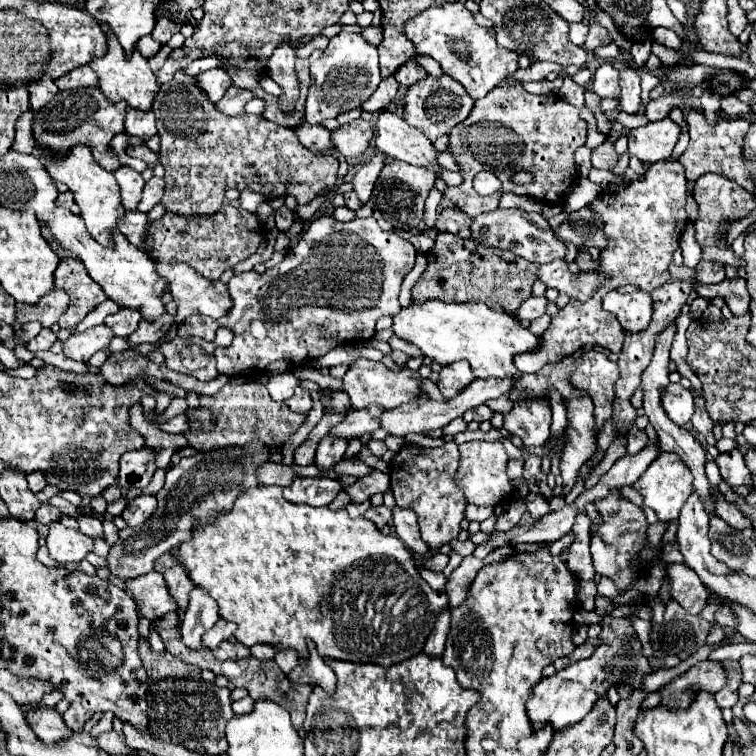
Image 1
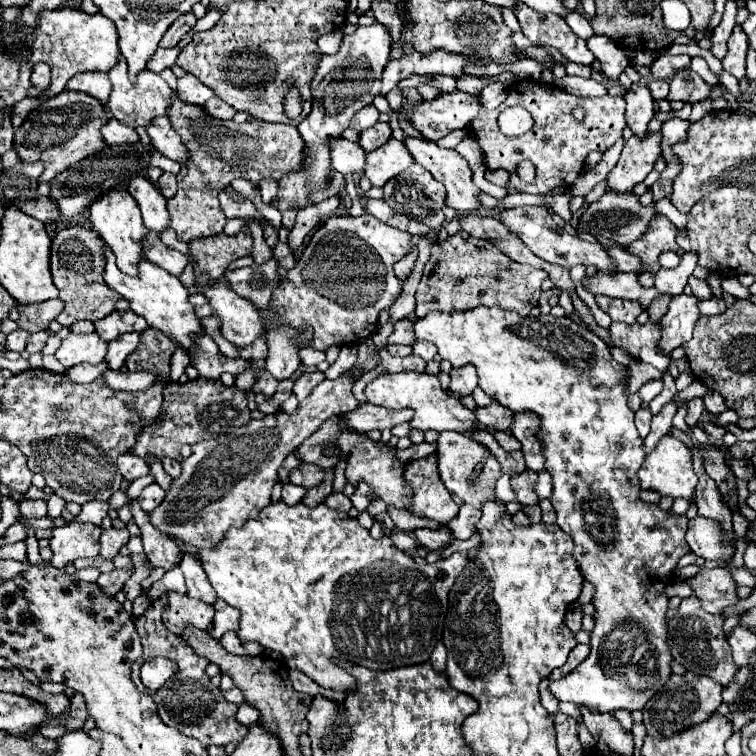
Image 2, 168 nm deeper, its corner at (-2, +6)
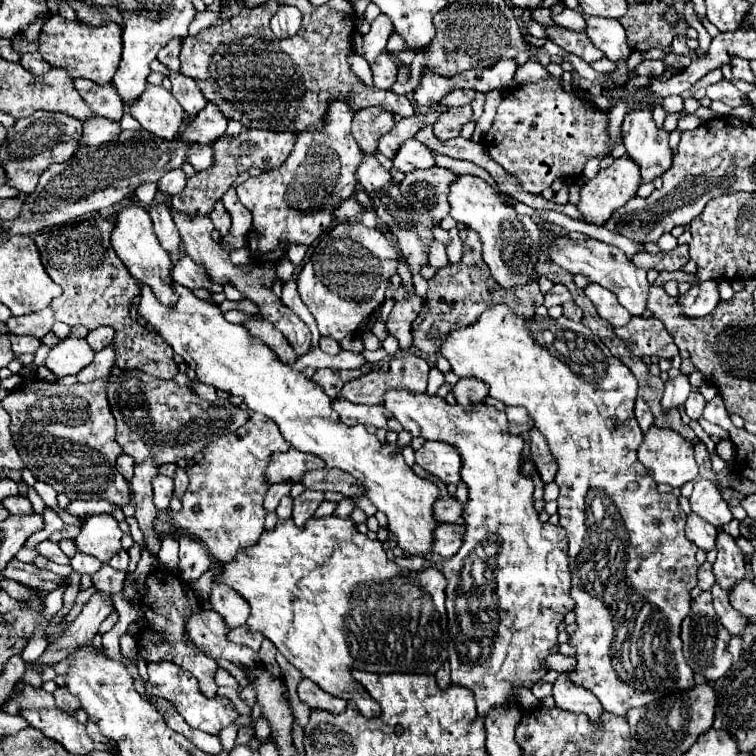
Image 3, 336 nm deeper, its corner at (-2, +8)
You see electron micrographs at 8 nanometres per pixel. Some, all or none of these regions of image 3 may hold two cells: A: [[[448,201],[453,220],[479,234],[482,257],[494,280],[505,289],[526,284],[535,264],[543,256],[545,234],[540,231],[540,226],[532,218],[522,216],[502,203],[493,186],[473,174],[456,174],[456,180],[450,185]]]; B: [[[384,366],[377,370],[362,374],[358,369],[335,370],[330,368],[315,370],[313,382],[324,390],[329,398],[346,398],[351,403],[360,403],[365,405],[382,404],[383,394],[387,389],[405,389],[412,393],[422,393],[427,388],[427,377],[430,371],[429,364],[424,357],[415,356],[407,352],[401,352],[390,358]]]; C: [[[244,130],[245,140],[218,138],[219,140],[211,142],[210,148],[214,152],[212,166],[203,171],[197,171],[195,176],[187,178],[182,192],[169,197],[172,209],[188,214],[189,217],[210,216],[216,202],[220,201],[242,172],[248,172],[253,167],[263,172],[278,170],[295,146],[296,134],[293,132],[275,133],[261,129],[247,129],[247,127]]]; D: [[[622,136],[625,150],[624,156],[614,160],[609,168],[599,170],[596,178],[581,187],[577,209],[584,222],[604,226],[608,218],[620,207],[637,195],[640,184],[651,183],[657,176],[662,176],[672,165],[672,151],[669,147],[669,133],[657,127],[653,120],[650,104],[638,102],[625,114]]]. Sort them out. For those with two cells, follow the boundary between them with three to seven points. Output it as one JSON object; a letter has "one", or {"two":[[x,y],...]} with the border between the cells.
{"A":"one","B":{"two":[[362,375],[350,379],[339,390],[340,396]]},"C":"one","D":{"two":[[626,152],[639,167],[639,176],[642,181]]}}

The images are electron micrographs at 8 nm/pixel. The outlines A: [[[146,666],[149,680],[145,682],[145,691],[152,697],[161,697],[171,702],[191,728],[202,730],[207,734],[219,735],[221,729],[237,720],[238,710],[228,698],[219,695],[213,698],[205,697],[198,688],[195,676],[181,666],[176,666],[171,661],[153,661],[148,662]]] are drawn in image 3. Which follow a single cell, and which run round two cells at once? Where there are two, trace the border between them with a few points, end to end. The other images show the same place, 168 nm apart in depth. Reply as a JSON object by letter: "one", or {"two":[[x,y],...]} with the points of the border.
{"A":"one"}

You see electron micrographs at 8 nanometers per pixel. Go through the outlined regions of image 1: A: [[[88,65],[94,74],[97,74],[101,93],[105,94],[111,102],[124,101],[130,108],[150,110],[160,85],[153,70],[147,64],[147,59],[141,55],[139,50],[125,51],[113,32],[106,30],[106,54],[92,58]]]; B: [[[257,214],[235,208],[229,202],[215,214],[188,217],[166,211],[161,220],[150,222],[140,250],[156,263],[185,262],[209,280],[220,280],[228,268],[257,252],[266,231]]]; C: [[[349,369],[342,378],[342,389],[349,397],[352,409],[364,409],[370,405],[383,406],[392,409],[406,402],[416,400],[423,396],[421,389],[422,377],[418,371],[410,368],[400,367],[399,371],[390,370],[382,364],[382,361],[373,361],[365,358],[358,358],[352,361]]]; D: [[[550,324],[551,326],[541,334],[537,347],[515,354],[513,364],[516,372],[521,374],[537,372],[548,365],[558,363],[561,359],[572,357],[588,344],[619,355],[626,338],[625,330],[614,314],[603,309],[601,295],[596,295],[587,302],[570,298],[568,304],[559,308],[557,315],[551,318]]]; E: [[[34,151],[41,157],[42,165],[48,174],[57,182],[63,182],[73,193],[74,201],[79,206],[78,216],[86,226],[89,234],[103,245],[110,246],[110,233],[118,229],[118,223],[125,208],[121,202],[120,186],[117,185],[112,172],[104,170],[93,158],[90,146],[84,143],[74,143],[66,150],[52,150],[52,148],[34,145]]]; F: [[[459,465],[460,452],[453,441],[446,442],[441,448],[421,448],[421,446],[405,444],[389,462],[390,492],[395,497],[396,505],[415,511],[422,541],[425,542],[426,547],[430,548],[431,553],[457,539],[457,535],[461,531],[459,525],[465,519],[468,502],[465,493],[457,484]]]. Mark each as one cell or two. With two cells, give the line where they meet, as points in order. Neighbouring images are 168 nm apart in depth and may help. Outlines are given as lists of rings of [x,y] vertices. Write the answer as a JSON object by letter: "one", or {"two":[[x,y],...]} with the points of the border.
{"A":"one","B":"one","C":"one","D":"one","E":"one","F":"one"}

